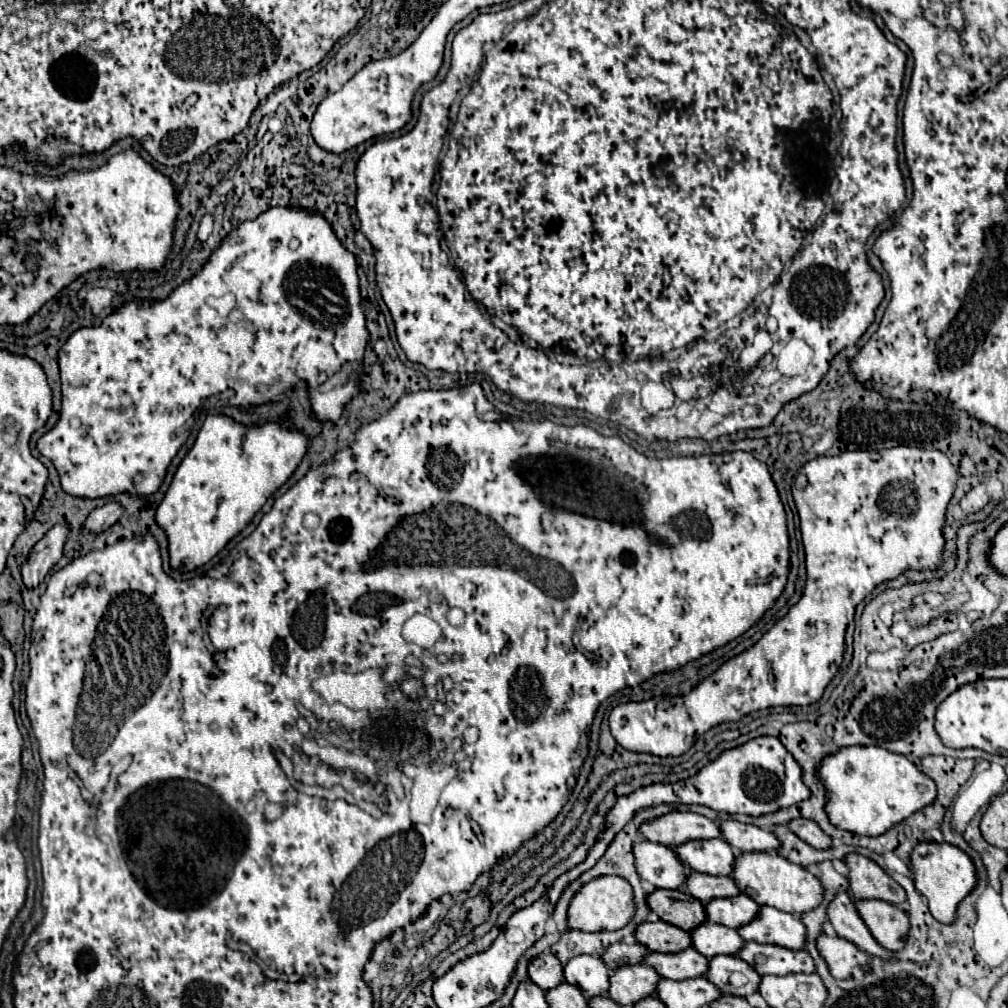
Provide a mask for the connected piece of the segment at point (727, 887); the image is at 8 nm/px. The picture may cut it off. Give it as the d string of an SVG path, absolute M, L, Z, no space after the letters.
M692 871L688 875L688 883L684 889L688 895L692 895L694 899L698 899L702 903L716 899L716 897L734 897L740 893L740 889L732 881L732 877L704 875L704 873L696 873L696 871Z

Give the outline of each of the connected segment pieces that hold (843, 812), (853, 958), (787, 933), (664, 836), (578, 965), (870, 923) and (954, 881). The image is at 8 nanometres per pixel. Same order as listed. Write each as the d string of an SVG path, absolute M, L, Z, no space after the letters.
M842 747L822 759L816 775L826 791L828 803L824 811L830 823L858 835L882 835L914 811L930 805L936 797L936 787L928 775L904 755L890 753L882 747Z
M824 933L820 935L820 939L816 939L816 947L824 961L828 963L832 977L836 979L852 977L854 967L860 969L870 967L870 955L844 937L830 937Z
M760 905L758 915L736 931L744 941L772 943L786 949L804 949L806 939L806 929L796 915L768 905Z
M670 811L666 815L644 821L638 831L654 843L660 845L680 845L690 839L712 839L720 837L718 825L704 815L690 811Z
M578 955L564 965L566 983L580 987L586 999L602 995L608 997L608 969L604 967L600 957L594 955Z
M860 899L854 903L858 909L862 921L870 929L872 937L888 951L902 949L902 937L908 933L908 915L892 905L884 903L880 899Z
M922 841L910 853L910 871L914 887L928 899L928 909L942 923L952 923L956 905L974 889L976 875L970 857L950 843Z

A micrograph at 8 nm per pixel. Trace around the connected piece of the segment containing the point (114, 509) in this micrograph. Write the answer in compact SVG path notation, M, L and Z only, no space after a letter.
M106 503L104 507L98 507L88 515L88 519L84 521L84 529L88 529L90 533L102 533L120 519L122 511L124 509L118 503Z

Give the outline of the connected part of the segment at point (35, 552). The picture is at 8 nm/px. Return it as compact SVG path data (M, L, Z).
M56 525L44 535L44 539L40 539L34 545L26 565L22 567L22 583L26 589L40 585L40 581L48 575L54 563L58 563L58 559L62 557L66 533L68 533L66 525Z

